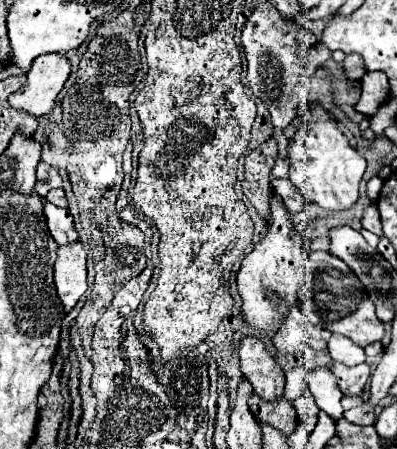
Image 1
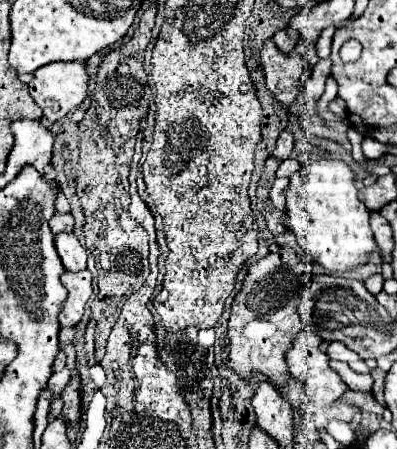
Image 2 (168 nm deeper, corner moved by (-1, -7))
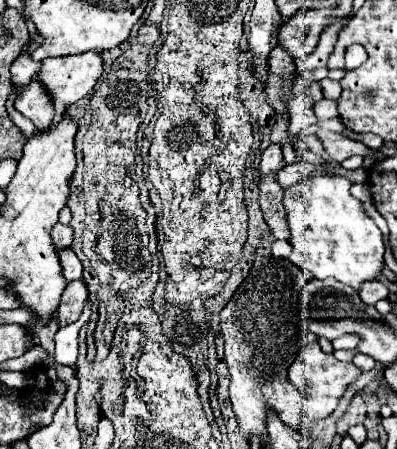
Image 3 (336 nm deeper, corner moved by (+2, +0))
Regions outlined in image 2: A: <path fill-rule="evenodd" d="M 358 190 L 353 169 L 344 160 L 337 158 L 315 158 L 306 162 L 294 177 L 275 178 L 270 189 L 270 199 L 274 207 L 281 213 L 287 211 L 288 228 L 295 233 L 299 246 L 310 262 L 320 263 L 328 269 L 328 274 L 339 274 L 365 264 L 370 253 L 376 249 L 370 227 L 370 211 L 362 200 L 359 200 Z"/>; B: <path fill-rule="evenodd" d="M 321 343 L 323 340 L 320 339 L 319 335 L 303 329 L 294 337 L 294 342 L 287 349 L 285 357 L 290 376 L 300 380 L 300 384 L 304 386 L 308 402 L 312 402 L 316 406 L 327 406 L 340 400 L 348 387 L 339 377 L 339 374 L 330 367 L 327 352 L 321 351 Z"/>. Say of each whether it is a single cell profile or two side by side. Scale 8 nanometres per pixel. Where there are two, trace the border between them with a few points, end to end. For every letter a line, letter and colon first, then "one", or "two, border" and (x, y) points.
A: two, border (290, 178), (284, 193), (287, 210)
B: one

